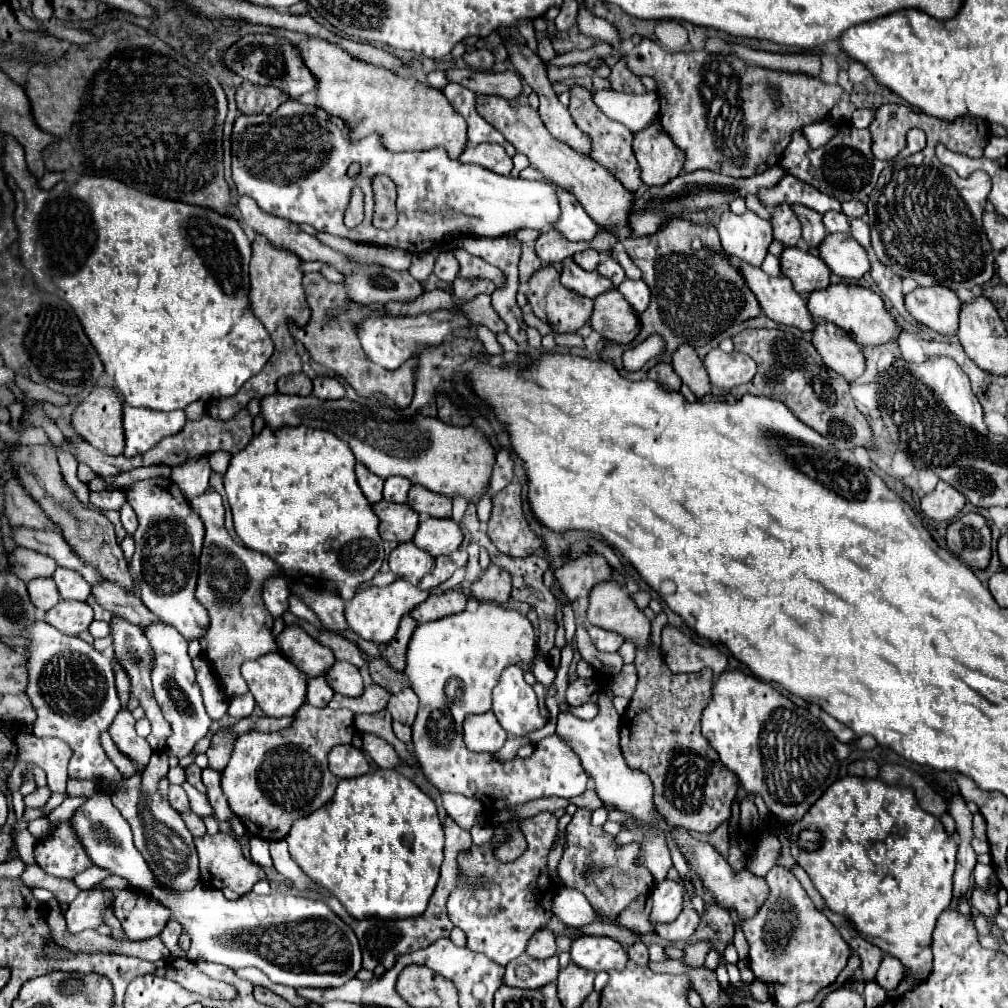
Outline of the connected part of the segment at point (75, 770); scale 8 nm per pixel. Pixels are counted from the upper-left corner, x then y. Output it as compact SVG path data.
M35 620L27 628L29 646L25 648L27 658L27 696L35 706L37 720L33 724L35 736L61 738L73 750L69 760L69 774L75 780L93 780L99 790L115 788L123 778L111 764L105 750L101 748L99 734L109 728L117 710L119 698L115 692L115 676L111 658L97 652L91 644L77 636L65 636L45 620Z

